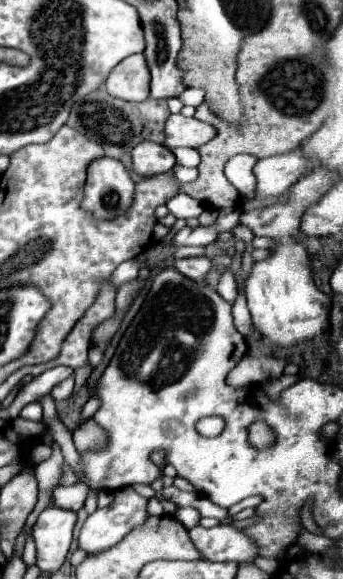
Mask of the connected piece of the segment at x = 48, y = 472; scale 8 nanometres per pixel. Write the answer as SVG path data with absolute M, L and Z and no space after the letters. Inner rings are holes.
M55 443L52 446L51 458L35 466L35 478L37 478L37 484L39 484L39 496L37 496L37 504L35 504L34 510L28 516L24 525L24 528L29 533L39 514L49 504L49 494L51 494L51 490L57 488L57 484L61 482L61 476L63 476L63 454L60 446Z

